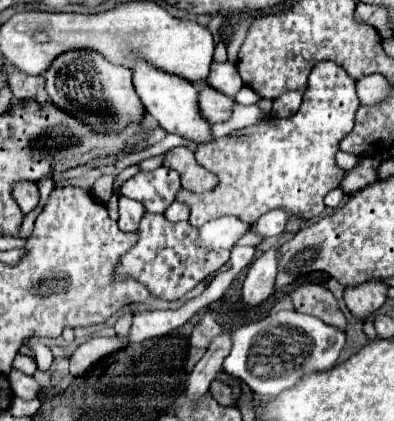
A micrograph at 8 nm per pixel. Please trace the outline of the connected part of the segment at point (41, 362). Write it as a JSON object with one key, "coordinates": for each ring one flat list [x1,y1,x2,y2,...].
{"coordinates":[[37,344,37,346,31,346,31,348,35,350,35,356,37,356,37,366,39,366,39,370,47,372,47,370,49,370,49,366,51,366,51,362,53,362,53,354,51,354,51,350,49,350,47,346,41,346,41,344]]}

